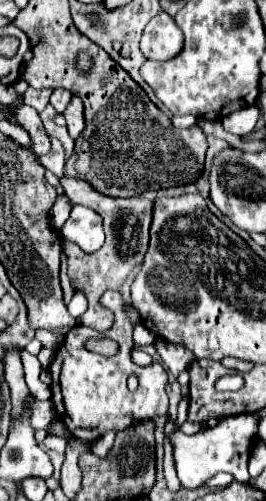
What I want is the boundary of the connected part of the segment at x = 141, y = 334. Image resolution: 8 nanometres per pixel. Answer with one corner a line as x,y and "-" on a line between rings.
138,323
138,325
134,325
134,343
136,343
136,347
144,347
144,345
154,345
154,341
156,341
156,337
142,325
142,323

